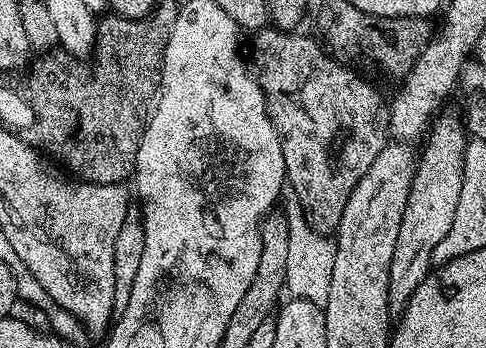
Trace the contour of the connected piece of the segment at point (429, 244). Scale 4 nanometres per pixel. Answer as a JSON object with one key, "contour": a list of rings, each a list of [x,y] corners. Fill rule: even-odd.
{"contour":[[[441,113],[432,120],[427,131],[429,144],[419,151],[417,172],[413,174],[407,197],[407,209],[403,209],[403,221],[399,221],[399,237],[395,241],[395,253],[391,253],[389,270],[389,310],[404,311],[411,301],[411,293],[428,277],[434,266],[435,245],[451,233],[455,221],[455,209],[459,209],[459,193],[463,193],[463,165],[467,132],[460,114]]]}

